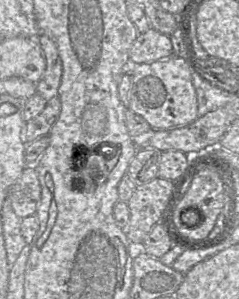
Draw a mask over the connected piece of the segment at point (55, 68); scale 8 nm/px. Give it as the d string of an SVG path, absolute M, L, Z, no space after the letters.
M40 33L38 41L46 60L46 69L36 84L37 93L48 102L58 96L63 65L56 43L48 35Z

